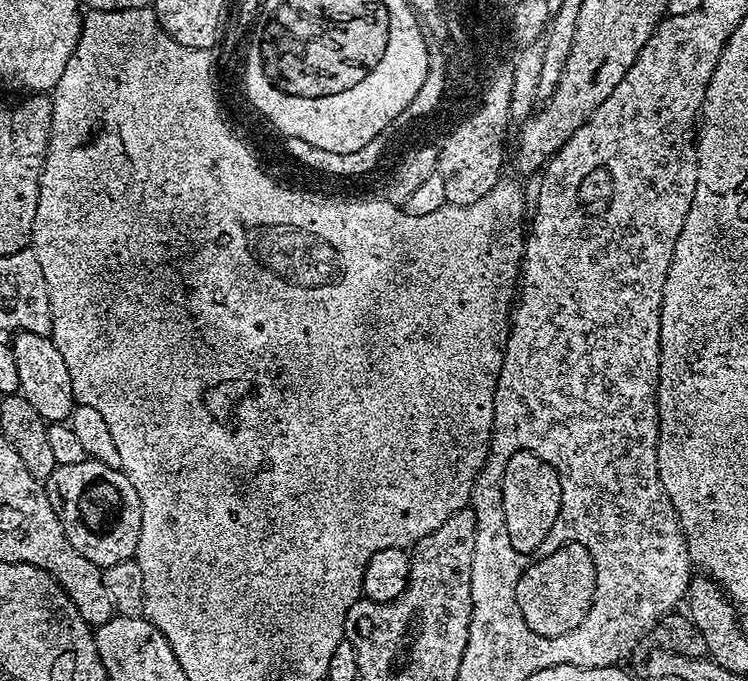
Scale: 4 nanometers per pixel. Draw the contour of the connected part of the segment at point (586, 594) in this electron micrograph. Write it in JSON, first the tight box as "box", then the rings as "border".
{"box":[516,541,596,637],"border":[[[568,541],[550,555],[540,556],[517,577],[516,603],[520,605],[521,623],[542,637],[568,633],[585,617],[596,589],[596,571],[589,551],[580,543]]]}

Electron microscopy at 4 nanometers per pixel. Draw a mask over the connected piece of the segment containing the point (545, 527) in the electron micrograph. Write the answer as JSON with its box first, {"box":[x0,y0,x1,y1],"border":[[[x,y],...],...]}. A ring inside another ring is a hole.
{"box":[500,452,561,556],"border":[[[515,452],[510,456],[510,461],[504,464],[503,476],[500,479],[500,498],[505,503],[503,506],[504,533],[511,548],[521,556],[527,556],[532,552],[534,554],[545,540],[561,508],[561,480],[556,468],[538,458],[533,452]]]}

